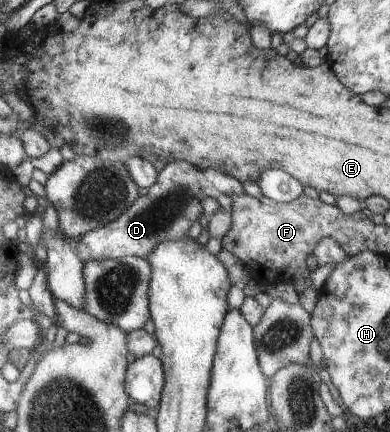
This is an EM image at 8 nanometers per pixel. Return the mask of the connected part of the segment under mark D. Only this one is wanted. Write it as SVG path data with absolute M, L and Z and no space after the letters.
M180 160L167 163L146 196L139 196L114 221L76 239L78 256L84 262L118 259L127 255L146 259L159 243L177 239L189 232L192 222L203 214L200 198L210 196L217 200L220 194L232 198L243 193L242 183L218 170L202 169Z

